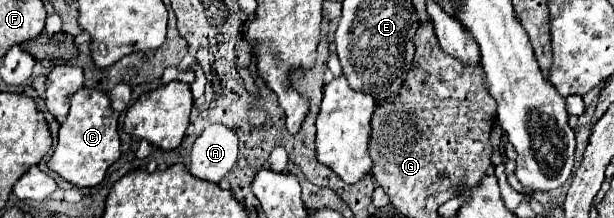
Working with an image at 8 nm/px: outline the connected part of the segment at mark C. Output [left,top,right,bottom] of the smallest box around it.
[48,87,120,187]

